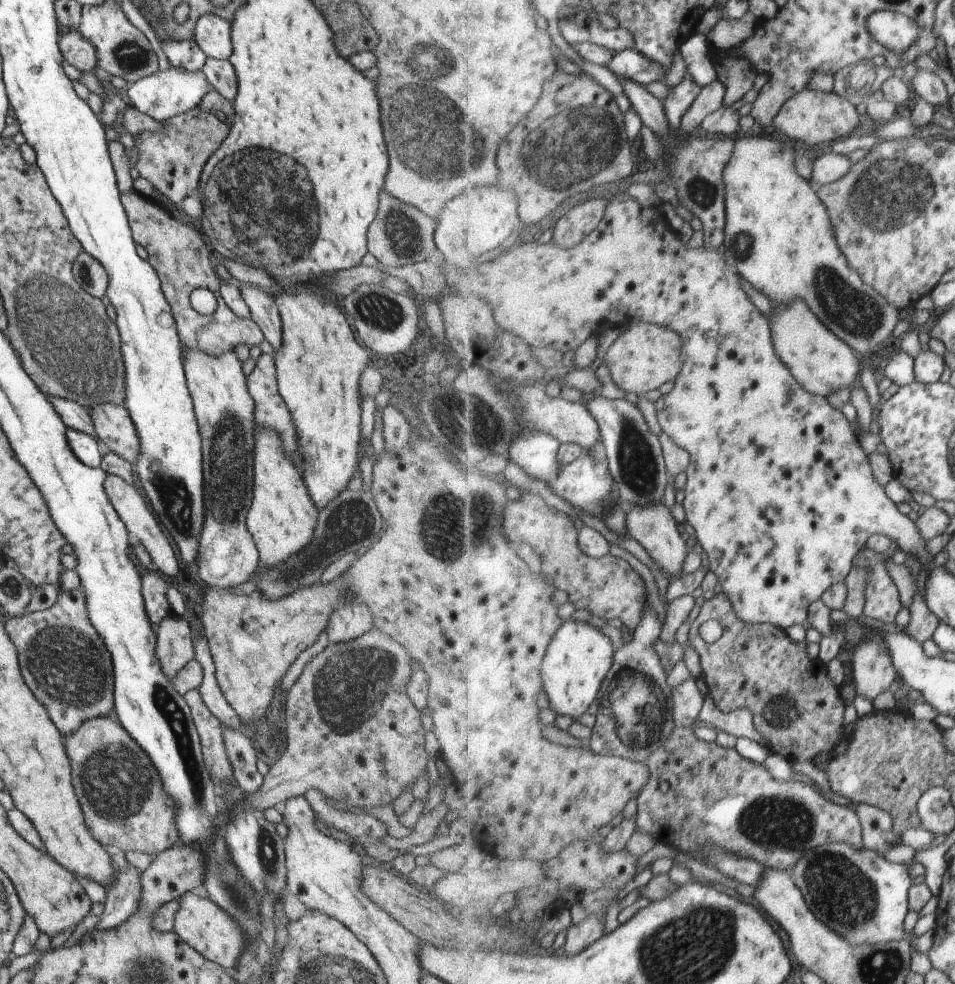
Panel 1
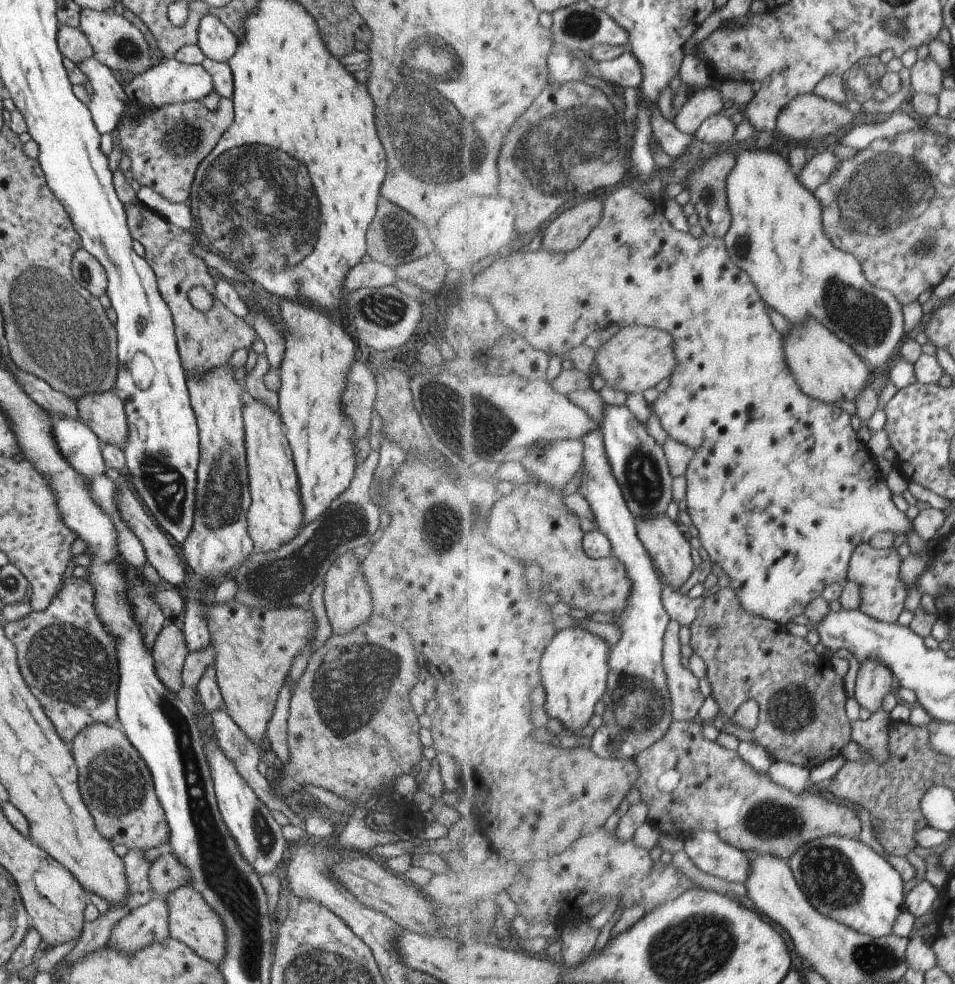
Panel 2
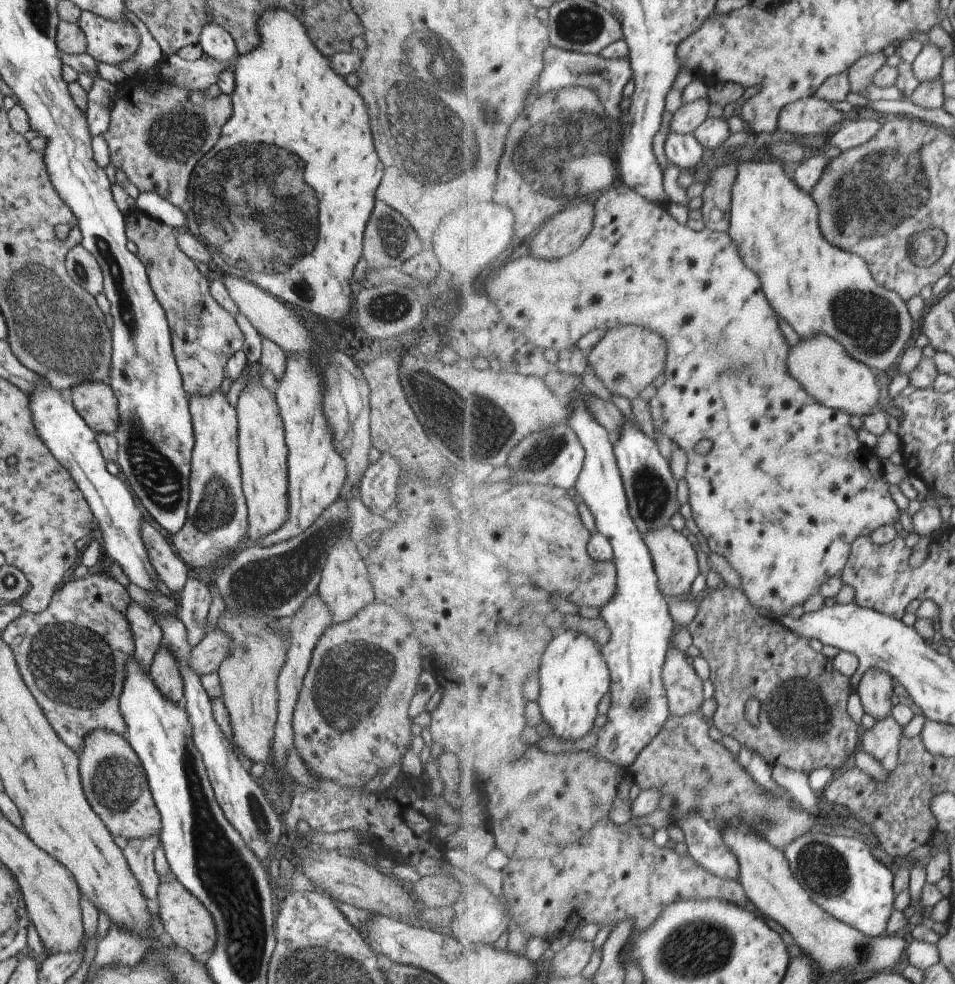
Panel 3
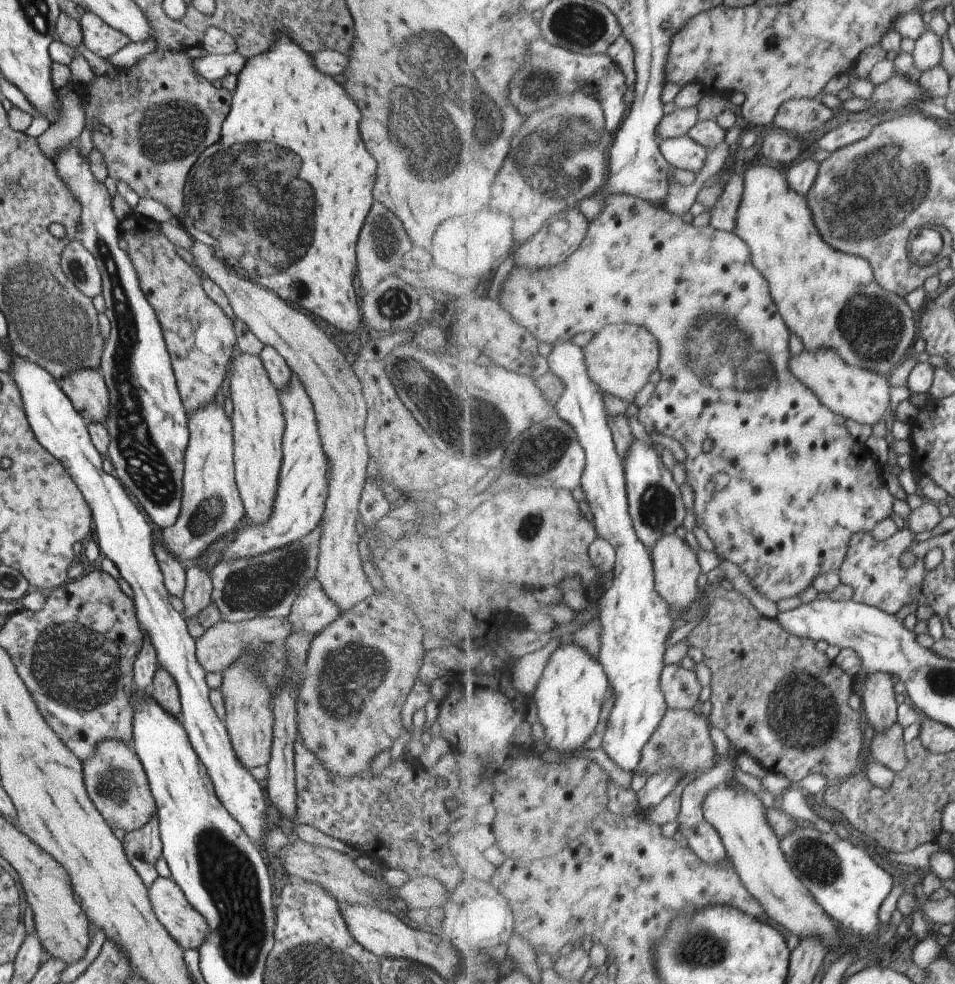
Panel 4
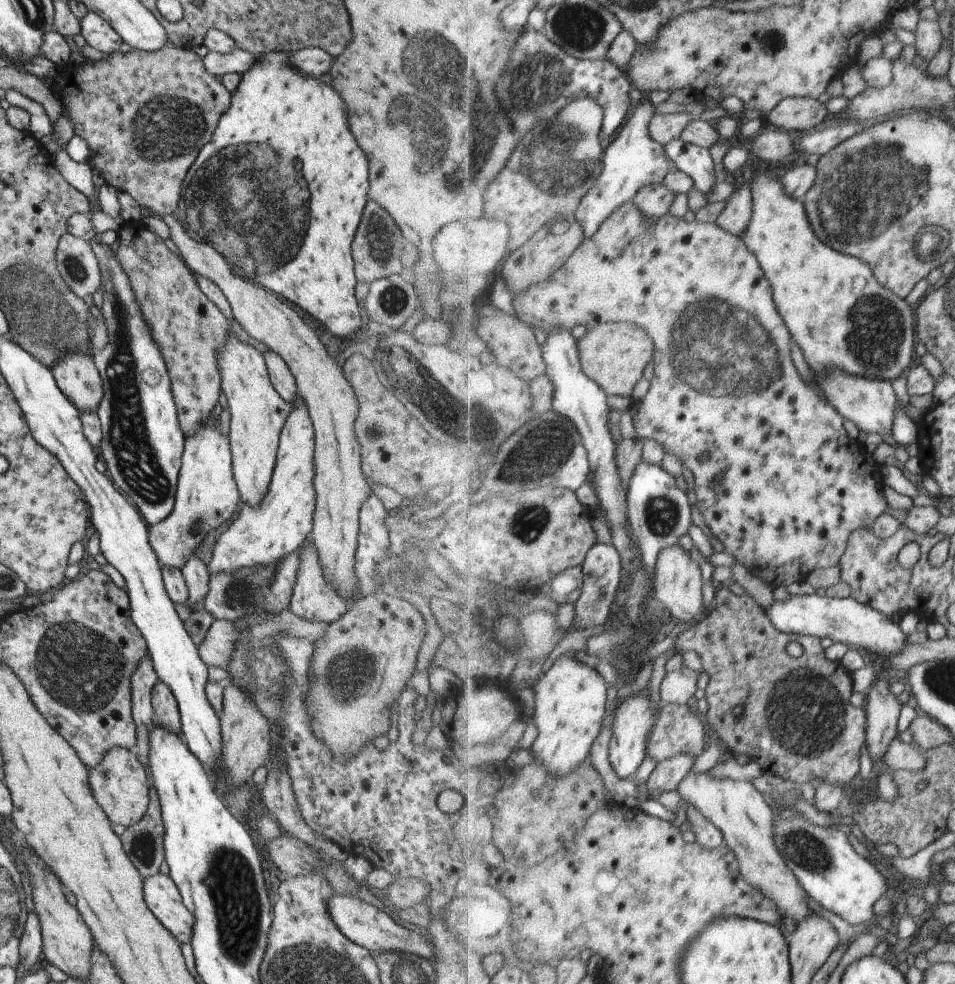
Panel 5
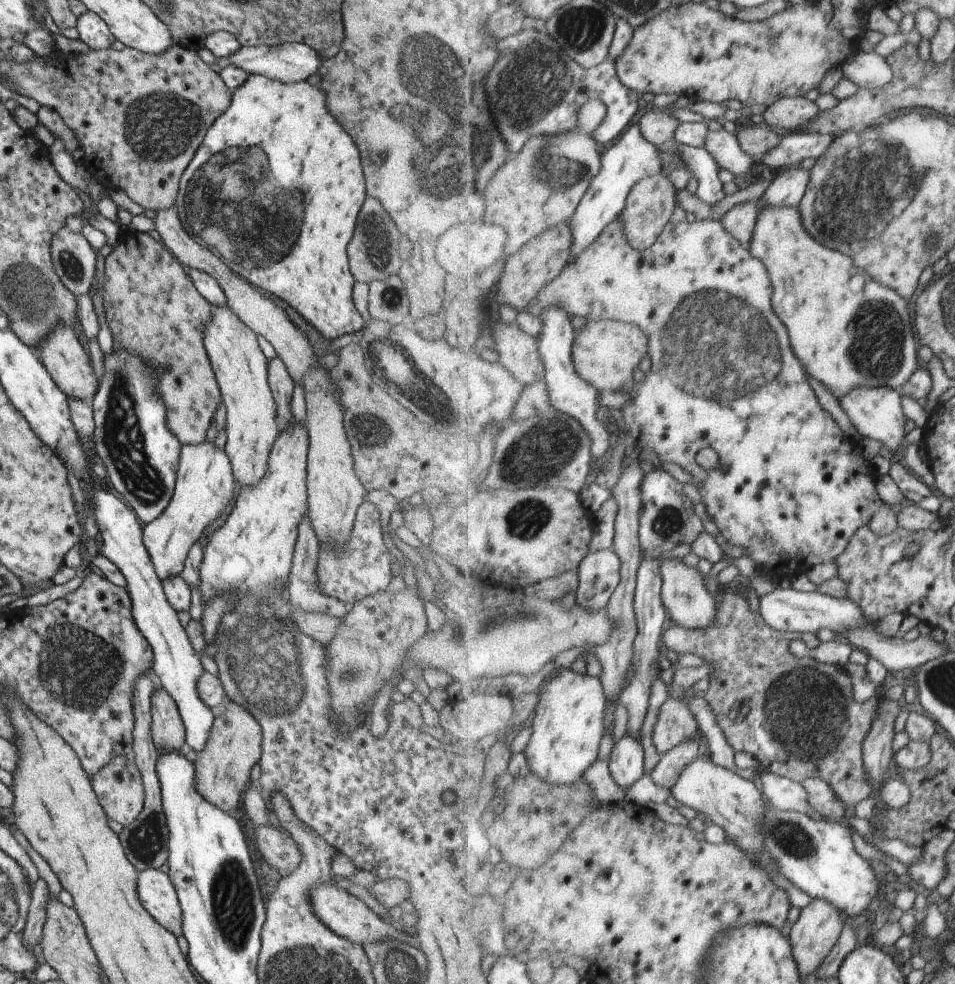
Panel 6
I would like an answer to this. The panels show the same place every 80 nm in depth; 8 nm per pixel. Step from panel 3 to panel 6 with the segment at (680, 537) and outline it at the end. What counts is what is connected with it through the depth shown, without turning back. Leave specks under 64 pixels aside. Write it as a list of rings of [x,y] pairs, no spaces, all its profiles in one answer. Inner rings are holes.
[[[682,558],[663,559],[660,563],[662,601],[668,610],[670,622],[694,629],[707,628],[717,616],[718,595],[707,592],[705,578],[694,566],[687,566]]]

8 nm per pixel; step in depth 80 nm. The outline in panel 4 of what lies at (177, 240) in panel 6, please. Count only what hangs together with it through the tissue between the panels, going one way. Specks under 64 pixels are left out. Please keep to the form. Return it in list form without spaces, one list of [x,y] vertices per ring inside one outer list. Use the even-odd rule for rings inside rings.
[[[194,240],[188,252],[197,263],[197,272],[211,279],[226,294],[232,308],[230,315],[241,320],[264,345],[272,346],[283,357],[290,372],[299,377],[312,402],[322,449],[332,466],[328,495],[322,518],[317,524],[320,526],[320,541],[315,578],[327,598],[336,604],[338,614],[345,614],[375,592],[361,569],[359,534],[356,531],[358,502],[369,456],[364,434],[367,404],[362,384],[339,348],[305,314],[292,309],[253,279],[229,272],[228,267],[213,258],[210,246]]]

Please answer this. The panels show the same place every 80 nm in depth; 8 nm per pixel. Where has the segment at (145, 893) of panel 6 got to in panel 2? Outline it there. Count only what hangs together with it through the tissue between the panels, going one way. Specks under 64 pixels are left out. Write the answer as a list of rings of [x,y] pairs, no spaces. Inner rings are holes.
[[[189,885],[170,891],[163,901],[168,907],[168,936],[180,941],[200,958],[217,965],[226,954],[226,931],[219,916]]]

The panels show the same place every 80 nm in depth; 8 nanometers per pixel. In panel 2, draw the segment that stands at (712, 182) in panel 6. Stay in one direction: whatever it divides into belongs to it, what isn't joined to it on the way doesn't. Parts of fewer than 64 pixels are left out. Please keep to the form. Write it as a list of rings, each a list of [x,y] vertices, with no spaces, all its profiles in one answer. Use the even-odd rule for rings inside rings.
[[[657,105],[652,110],[651,122],[654,137],[660,143],[662,150],[670,155],[672,159],[685,154],[691,148],[691,142],[693,142],[695,136],[681,132],[675,121],[667,120]]]

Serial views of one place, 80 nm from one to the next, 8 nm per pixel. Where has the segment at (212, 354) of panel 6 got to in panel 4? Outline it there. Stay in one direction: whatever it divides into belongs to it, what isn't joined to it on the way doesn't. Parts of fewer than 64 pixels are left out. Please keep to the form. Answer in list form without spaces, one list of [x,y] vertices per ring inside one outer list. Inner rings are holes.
[[[240,354],[231,364],[229,390],[233,410],[231,410],[234,481],[244,506],[244,520],[251,525],[265,524],[272,513],[276,490],[278,489],[278,472],[282,459],[282,432],[284,418],[278,399],[278,392],[271,384],[258,355]]]

